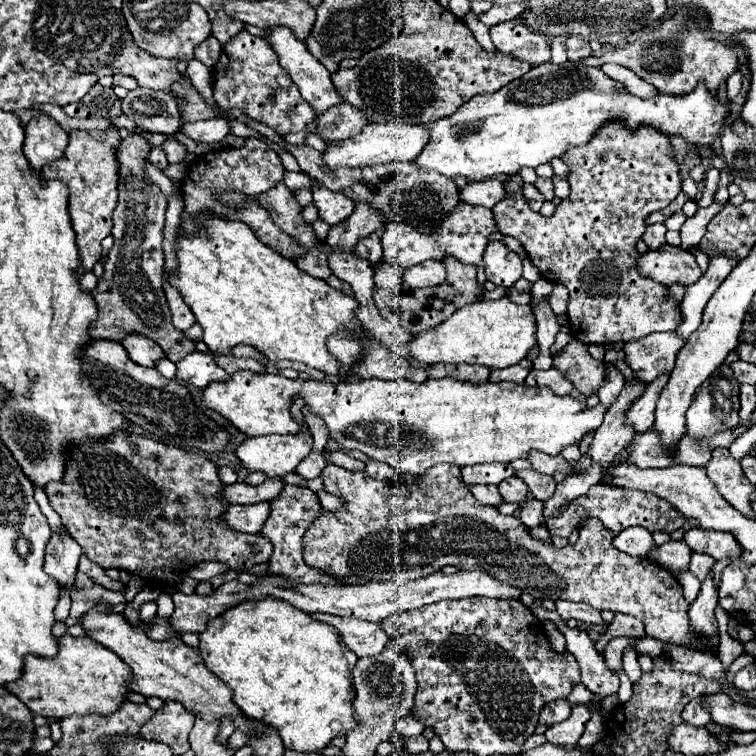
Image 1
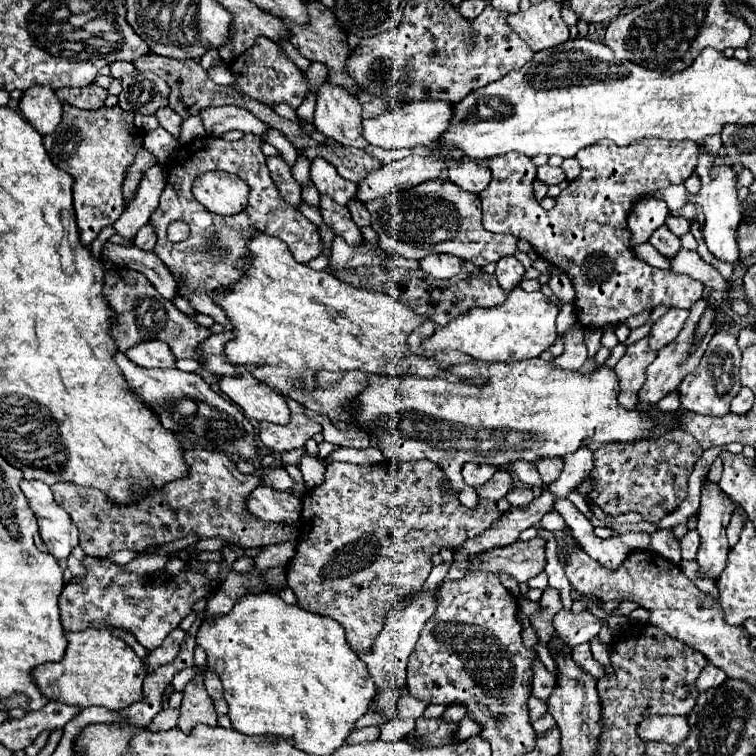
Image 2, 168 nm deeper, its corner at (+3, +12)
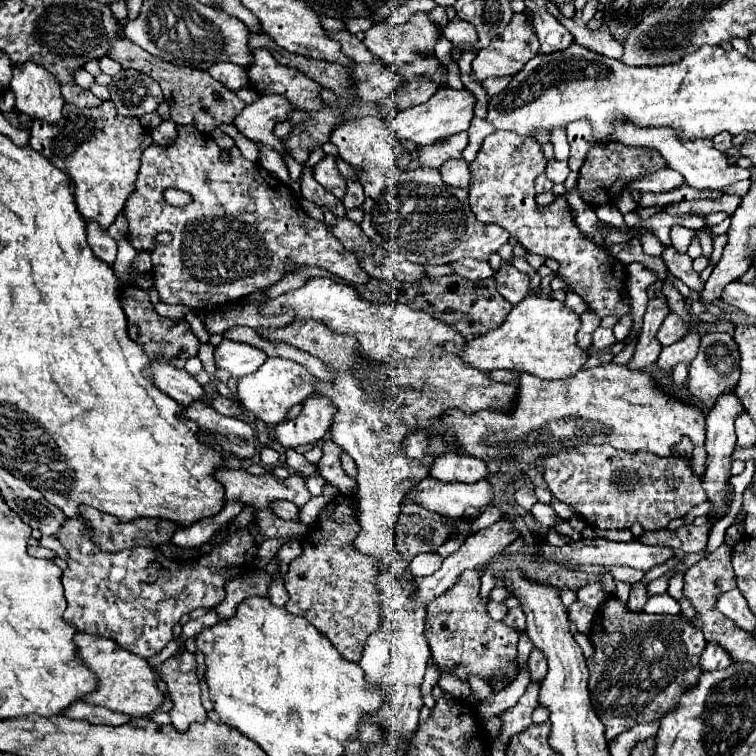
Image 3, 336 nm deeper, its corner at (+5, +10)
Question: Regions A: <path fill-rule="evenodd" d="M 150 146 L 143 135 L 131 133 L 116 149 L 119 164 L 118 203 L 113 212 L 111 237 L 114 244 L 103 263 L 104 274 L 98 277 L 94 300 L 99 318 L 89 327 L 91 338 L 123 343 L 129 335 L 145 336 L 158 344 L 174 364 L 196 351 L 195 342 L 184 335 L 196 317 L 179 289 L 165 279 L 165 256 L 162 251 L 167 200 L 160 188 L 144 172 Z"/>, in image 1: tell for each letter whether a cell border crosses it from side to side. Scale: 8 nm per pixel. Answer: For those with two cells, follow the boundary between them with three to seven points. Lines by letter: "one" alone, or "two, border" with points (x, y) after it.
A: two, border (164, 279), (161, 281), (161, 284), (172, 322), (183, 331)

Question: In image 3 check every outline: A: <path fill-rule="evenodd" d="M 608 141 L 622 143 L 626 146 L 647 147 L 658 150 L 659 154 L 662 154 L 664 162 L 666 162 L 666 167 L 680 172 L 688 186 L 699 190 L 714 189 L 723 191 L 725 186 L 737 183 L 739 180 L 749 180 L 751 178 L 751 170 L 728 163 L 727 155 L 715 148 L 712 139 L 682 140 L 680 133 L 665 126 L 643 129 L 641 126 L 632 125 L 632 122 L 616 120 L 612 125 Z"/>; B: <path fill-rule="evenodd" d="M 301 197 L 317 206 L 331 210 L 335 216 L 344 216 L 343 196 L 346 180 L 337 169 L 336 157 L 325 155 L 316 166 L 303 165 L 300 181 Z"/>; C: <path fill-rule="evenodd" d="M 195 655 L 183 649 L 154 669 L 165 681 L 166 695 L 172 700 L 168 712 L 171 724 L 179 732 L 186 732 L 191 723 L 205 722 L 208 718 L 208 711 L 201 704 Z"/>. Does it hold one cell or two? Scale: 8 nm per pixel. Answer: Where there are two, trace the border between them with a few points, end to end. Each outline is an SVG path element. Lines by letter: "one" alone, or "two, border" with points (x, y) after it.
A: one
B: two, border (312, 167), (311, 174), (314, 178), (341, 200)
C: one

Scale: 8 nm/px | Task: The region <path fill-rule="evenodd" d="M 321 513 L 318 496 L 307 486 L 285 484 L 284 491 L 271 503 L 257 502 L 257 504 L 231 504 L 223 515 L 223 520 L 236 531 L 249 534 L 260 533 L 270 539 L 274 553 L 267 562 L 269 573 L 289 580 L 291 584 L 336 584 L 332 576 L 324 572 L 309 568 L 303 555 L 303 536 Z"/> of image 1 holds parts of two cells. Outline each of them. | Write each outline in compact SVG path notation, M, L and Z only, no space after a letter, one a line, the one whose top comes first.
M285 484L284 491L271 502L271 515L261 531L262 536L270 539L270 543L274 546L274 553L267 562L269 573L289 580L291 584L337 583L332 576L327 576L316 568L309 568L304 560L303 536L308 525L312 524L320 513L321 505L318 502L318 496L312 492L312 489L308 489L307 486Z
M271 503L231 504L223 515L223 520L236 531L249 534L260 533L271 515Z

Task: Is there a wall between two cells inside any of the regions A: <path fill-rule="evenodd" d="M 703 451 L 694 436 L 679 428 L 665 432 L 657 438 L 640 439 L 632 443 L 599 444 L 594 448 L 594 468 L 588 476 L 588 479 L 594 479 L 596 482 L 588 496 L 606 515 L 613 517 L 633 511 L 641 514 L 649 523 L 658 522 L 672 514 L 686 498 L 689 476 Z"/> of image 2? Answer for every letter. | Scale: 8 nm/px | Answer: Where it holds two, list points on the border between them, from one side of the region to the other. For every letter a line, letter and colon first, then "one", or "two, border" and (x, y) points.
A: one

